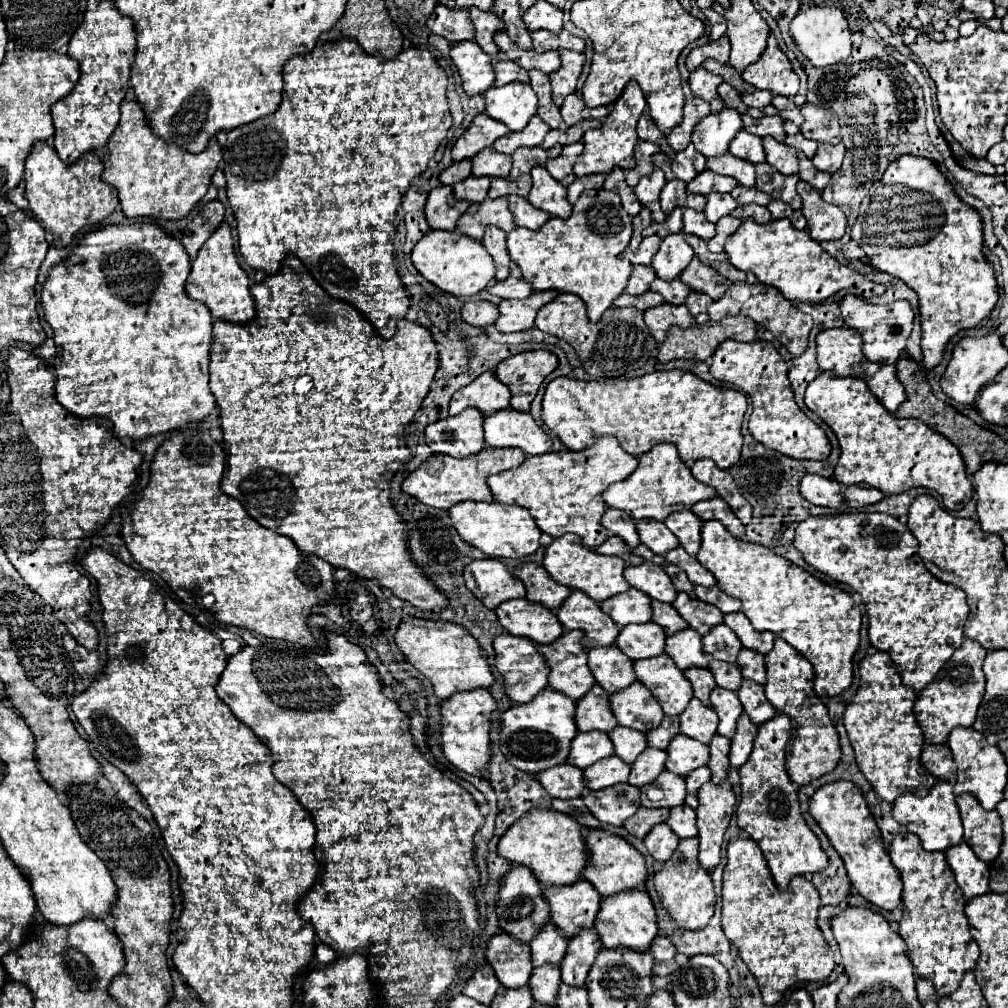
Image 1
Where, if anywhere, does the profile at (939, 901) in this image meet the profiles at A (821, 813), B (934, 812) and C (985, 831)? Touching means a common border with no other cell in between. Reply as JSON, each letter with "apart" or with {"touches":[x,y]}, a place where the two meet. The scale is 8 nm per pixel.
{"A":{"touches":[897,871]},"B":{"touches":[920,841]},"C":"apart"}

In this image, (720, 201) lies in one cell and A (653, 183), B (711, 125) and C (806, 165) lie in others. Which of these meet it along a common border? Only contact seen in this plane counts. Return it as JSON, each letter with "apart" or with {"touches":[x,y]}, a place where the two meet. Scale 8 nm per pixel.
{"A":"apart","B":"apart","C":"apart"}

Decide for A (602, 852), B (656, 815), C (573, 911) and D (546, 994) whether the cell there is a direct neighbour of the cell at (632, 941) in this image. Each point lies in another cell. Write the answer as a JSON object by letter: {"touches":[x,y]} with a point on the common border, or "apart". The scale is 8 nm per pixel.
{"A":{"touches":[623,891]},"B":"apart","C":{"touches":[597,912]},"D":"apart"}

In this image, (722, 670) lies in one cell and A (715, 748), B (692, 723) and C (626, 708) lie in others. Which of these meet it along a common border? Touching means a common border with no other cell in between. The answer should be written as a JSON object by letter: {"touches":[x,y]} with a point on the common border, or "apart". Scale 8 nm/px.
{"A":"apart","B":"apart","C":"apart"}

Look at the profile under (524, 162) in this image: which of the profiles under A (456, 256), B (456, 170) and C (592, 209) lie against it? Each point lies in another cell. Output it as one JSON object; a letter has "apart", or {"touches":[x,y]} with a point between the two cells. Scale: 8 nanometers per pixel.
{"A":"apart","B":"apart","C":"apart"}

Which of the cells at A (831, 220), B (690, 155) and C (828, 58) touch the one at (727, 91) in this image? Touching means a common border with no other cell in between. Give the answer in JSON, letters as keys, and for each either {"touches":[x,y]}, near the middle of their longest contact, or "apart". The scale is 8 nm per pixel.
{"A":"apart","B":"apart","C":"apart"}

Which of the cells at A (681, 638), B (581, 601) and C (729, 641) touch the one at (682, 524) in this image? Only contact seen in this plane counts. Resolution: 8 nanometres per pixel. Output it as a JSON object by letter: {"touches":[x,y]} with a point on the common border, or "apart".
{"A":"apart","B":"apart","C":"apart"}

